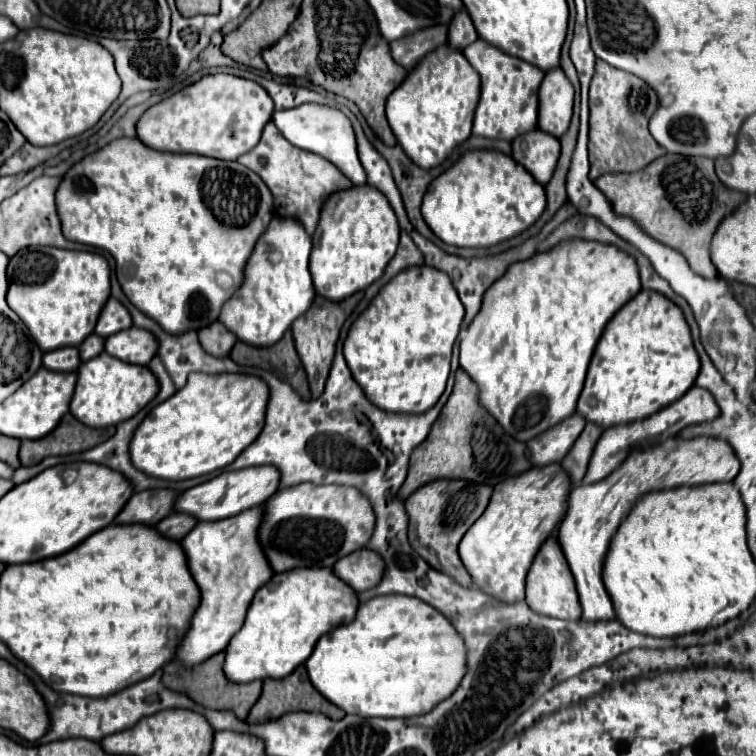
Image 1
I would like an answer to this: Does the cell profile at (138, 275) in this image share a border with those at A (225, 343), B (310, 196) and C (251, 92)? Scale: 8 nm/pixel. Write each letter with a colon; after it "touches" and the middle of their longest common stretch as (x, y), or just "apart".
A: touches (207, 325)
B: touches (261, 180)
C: touches (183, 153)

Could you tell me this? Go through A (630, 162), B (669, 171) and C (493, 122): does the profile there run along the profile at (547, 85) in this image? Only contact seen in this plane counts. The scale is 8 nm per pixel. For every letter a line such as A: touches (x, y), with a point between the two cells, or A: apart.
A: apart
B: apart
C: touches (538, 100)

